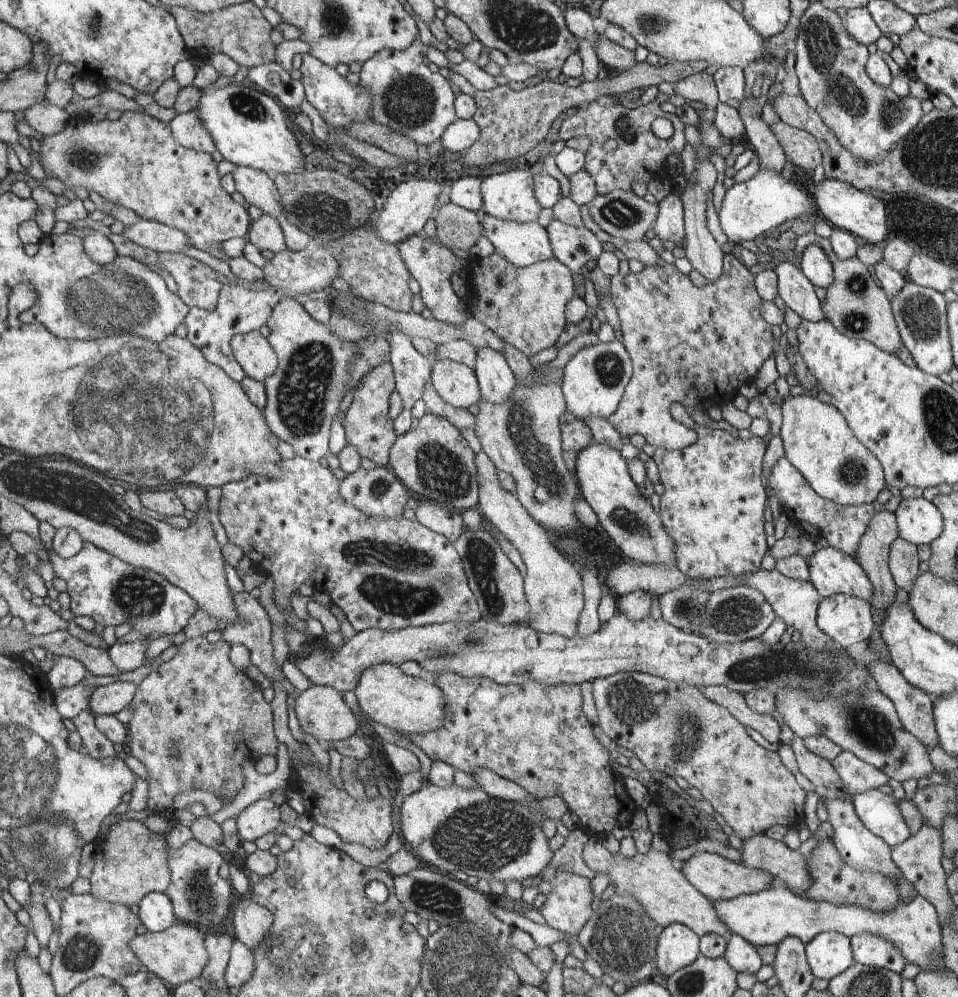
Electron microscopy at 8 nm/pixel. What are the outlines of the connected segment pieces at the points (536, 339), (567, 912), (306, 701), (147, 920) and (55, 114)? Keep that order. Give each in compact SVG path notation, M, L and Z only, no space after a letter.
M494 252L472 266L470 276L472 284L476 285L476 294L472 298L474 307L470 314L495 332L502 342L515 346L528 358L544 348L555 346L568 324L566 305L576 295L572 272L565 263L552 257L536 261L533 265L517 267L500 253Z
M545 868L543 880L552 884L552 891L546 894L547 899L539 912L544 916L548 926L564 932L566 938L570 937L567 941L571 948L570 954L578 958L582 964L588 958L588 954L577 941L577 934L594 914L594 900L598 900L598 898L594 899L594 882L590 882L591 878L578 873L562 872L553 868Z
M318 686L300 692L293 706L299 723L305 733L310 733L323 745L329 742L340 742L356 734L358 730L358 720L352 709L344 701L342 693L334 687Z
M158 891L147 894L139 902L139 917L150 933L159 933L178 921L170 897Z
M52 103L32 105L24 111L24 116L26 122L44 136L62 132L71 119L66 110Z

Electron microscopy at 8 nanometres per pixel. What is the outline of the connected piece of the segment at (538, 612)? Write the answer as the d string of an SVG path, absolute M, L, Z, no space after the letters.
M478 453L477 469L478 486L481 486L478 510L482 518L493 524L514 544L526 564L527 574L523 577L523 587L530 607L526 626L538 633L558 633L568 638L576 636L579 616L584 608L584 589L578 566L574 566L571 559L555 548L550 542L548 531L534 520L518 498L502 488L497 477L497 466L490 460L489 455Z

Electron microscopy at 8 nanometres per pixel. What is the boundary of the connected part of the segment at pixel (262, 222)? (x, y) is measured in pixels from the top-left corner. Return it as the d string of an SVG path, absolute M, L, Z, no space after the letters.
M263 213L258 220L253 221L249 226L248 240L257 246L263 254L265 250L276 254L287 248L281 224L277 218L266 213Z

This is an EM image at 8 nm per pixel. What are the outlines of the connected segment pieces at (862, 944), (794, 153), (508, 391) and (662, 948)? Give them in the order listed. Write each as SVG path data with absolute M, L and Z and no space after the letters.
M861 932L850 938L854 963L880 967L900 973L906 964L901 950L886 937L876 933Z
M782 121L775 122L769 127L782 145L787 159L791 160L796 168L804 168L806 178L809 178L809 174L814 172L823 159L816 138L808 131L791 127Z
M480 347L476 353L474 370L482 398L494 404L502 404L516 389L516 375L509 366L505 355L490 347Z
M673 923L665 926L657 938L655 967L664 976L692 965L701 955L700 936L689 926Z

